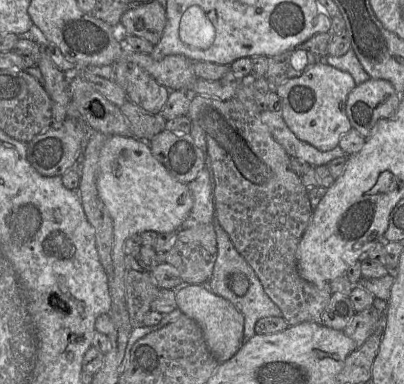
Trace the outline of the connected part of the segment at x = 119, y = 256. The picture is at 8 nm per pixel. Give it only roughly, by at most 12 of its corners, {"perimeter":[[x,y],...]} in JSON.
{"perimeter":[[113,135],[98,193],[113,221],[111,302],[124,301],[125,241],[176,232],[193,207],[149,143]]}

